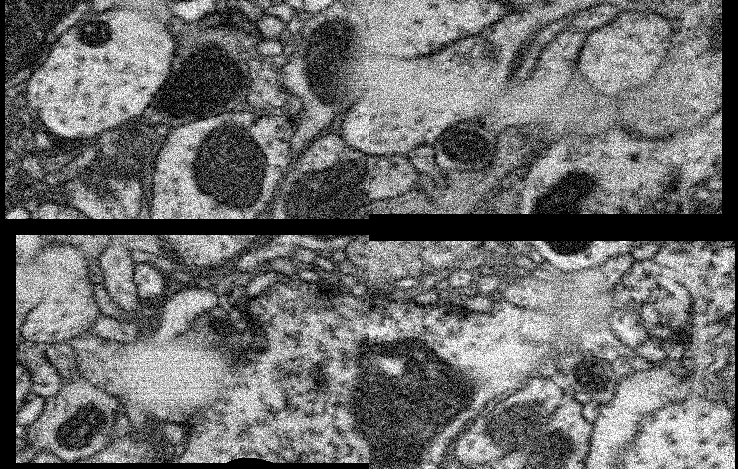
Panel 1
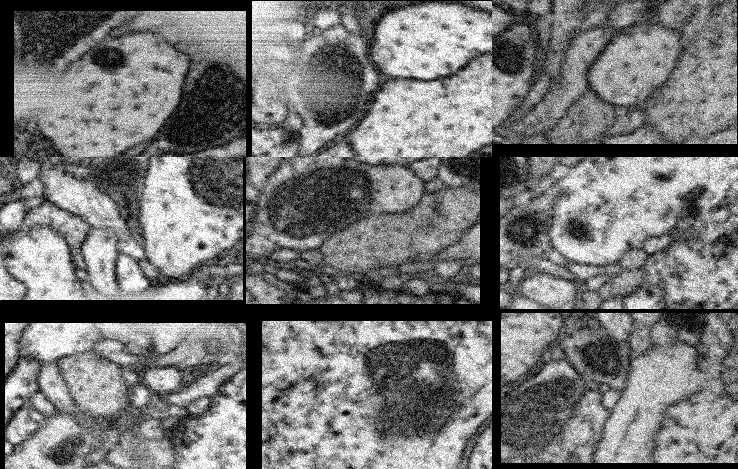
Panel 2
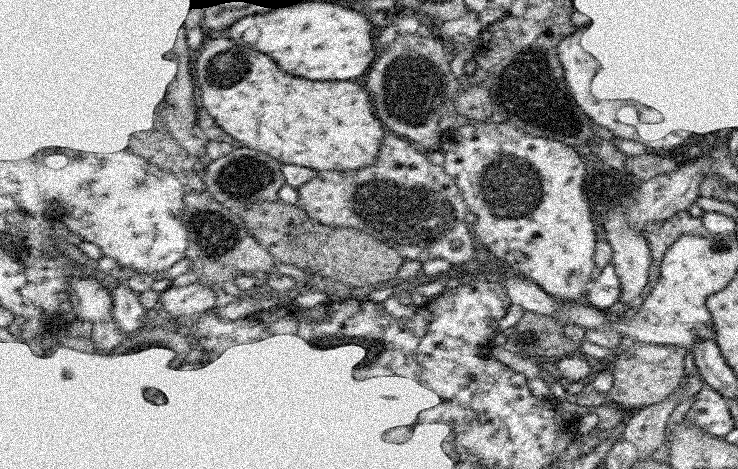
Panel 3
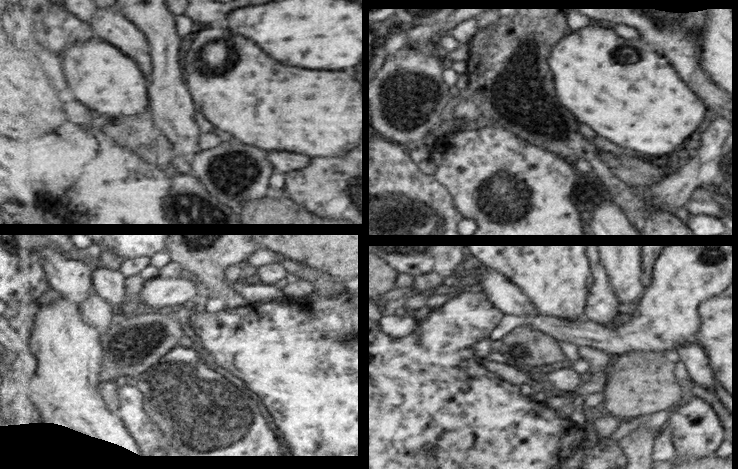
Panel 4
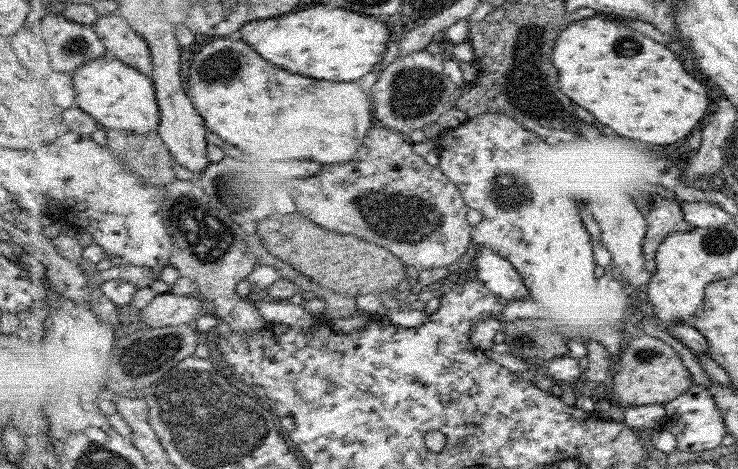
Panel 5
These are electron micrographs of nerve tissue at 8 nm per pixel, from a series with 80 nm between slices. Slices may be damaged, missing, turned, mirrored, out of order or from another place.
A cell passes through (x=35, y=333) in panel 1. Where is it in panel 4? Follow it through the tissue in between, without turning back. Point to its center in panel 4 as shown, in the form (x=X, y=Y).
(x=685, y=275)

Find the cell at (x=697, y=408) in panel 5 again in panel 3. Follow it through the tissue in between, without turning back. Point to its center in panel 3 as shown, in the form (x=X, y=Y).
(x=710, y=412)

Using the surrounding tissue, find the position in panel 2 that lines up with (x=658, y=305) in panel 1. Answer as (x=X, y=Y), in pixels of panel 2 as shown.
(x=668, y=295)

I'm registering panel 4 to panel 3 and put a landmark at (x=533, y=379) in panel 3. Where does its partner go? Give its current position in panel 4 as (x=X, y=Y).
(x=526, y=390)

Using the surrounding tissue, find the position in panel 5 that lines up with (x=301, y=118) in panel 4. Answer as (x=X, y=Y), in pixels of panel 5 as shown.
(x=308, y=129)

